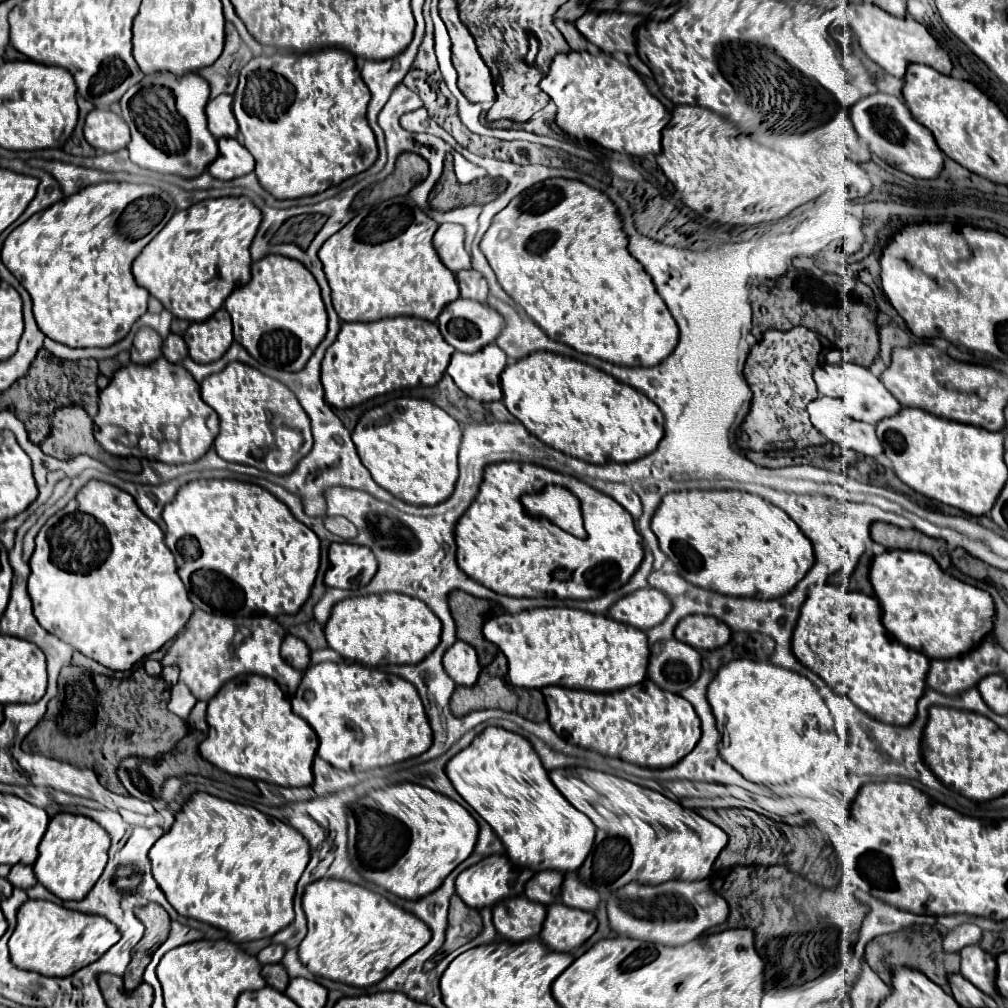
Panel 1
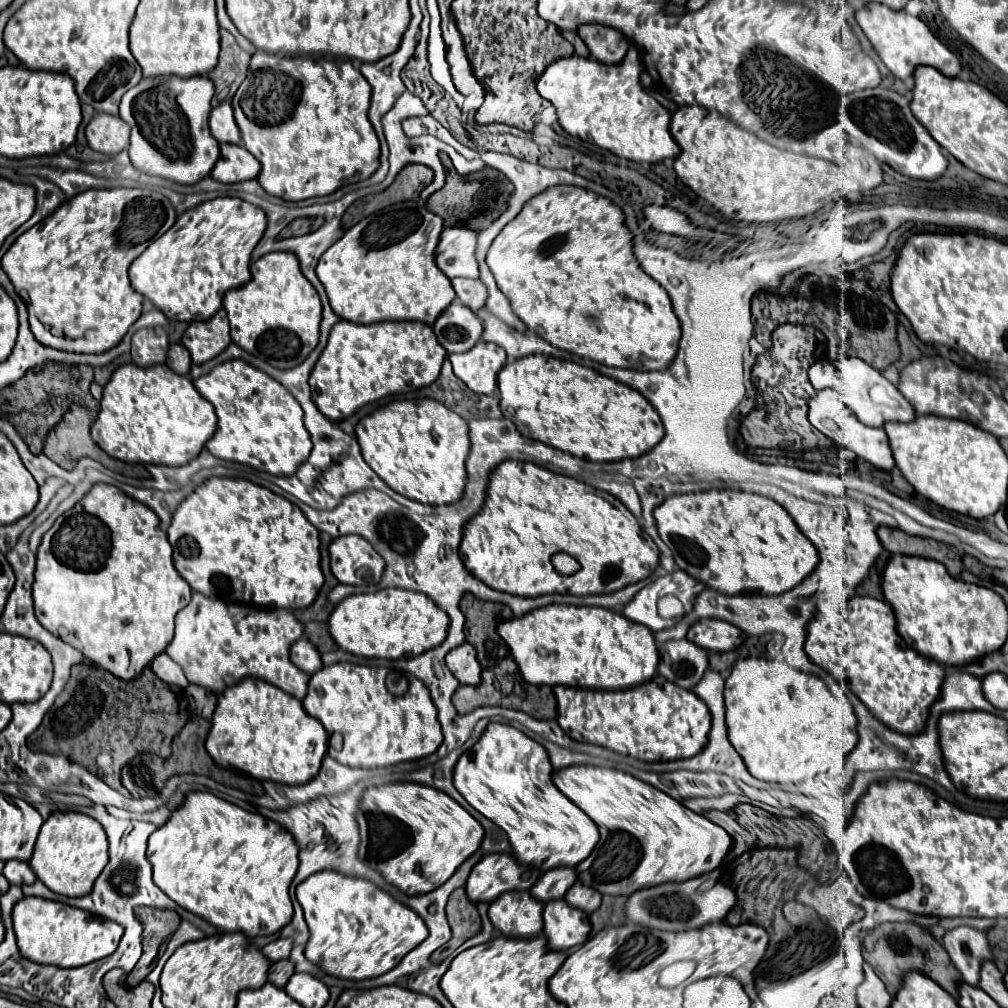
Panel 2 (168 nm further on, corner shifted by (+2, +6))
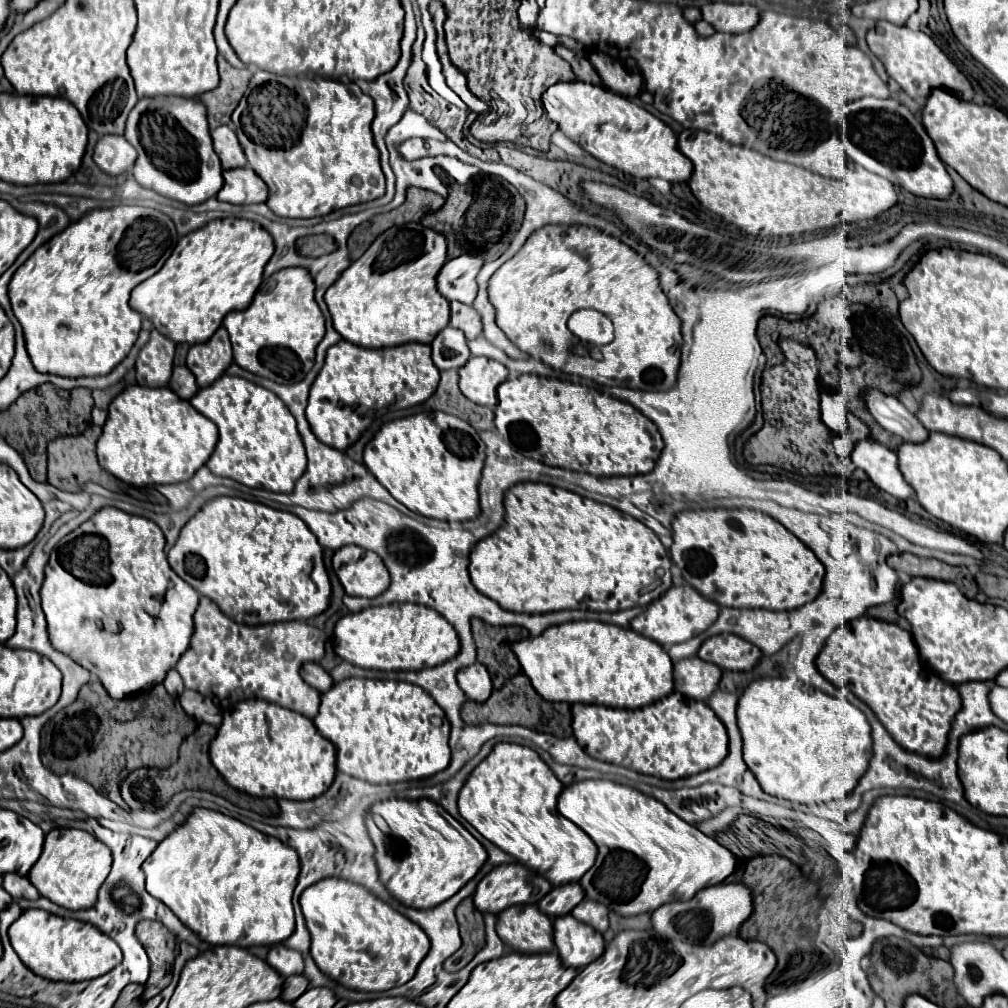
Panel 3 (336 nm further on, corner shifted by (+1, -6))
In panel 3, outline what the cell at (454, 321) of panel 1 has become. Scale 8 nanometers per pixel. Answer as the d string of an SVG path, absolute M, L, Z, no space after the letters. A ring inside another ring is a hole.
M446 327L432 341L430 347L432 347L432 361L440 371L458 369L470 357L470 349L468 349L466 339L460 335L460 331L454 331L452 327Z

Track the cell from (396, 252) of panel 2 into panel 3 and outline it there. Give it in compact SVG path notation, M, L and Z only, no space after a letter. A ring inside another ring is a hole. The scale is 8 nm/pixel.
M422 223L384 231L362 259L354 261L326 291L334 329L350 343L368 349L404 343L430 345L448 325L448 301L436 289L436 277L446 263L446 239Z

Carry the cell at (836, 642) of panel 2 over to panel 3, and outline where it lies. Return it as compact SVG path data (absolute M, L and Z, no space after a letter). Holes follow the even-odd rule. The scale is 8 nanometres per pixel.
M870 617L856 619L830 635L816 665L828 681L848 689L854 687L854 695L878 715L900 747L924 757L944 753L952 721L962 709L962 699L954 685L924 671L918 647L908 631Z

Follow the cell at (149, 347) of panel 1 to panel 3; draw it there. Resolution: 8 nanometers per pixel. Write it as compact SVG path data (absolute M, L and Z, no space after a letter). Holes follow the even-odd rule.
M152 329L150 341L140 351L136 361L136 381L144 387L166 387L172 373L174 347L174 341Z

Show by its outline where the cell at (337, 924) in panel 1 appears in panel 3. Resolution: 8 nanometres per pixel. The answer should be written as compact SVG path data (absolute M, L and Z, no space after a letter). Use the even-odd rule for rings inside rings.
M322 879L300 895L312 935L310 955L318 969L356 991L386 991L408 983L430 949L430 939L408 917L346 879Z

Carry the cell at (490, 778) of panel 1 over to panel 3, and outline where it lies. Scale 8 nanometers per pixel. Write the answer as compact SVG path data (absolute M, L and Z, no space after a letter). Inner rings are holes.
M498 743L492 753L472 771L470 779L460 791L458 809L460 815L488 841L496 847L512 855L518 863L538 871L540 875L548 875L552 885L580 881L582 875L594 865L596 861L596 847L594 841L572 821L562 817L556 809L556 799L562 793L564 785L556 779L550 767L538 757L538 753L530 747L516 745L516 743Z

